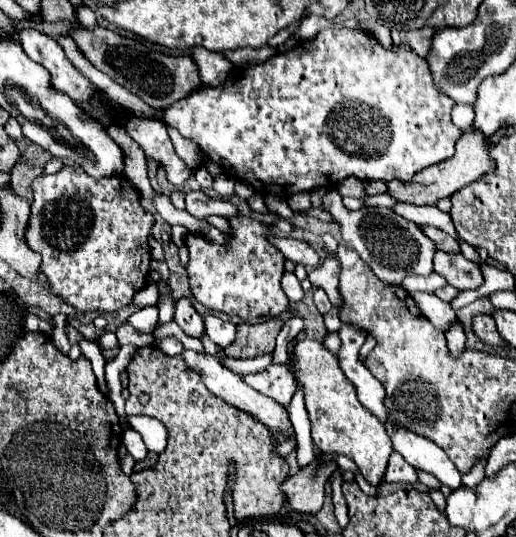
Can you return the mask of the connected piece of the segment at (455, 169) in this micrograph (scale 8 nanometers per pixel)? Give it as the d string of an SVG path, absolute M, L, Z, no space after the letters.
M465 131L455 147L455 155L451 159L445 159L443 163L435 163L433 167L427 167L419 171L409 183L401 183L397 179L387 183L387 193L393 195L397 201L413 203L413 205L435 205L443 197L451 197L455 191L467 187L469 183L481 179L481 175L487 175L493 171L493 157L489 155L491 143L489 137L483 137L481 131Z

